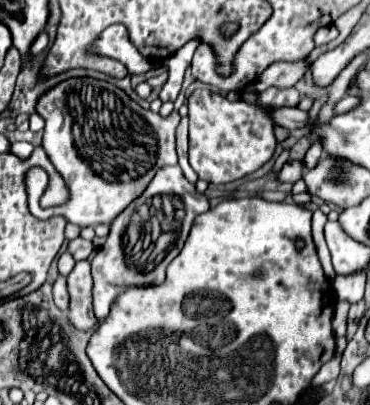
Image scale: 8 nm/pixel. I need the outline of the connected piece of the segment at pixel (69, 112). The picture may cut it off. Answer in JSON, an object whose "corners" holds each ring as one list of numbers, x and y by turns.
{"corners":[[67,79,47,91,39,103,37,103,37,113,45,121,45,135,43,135,43,149,47,151,53,167,61,173,67,189,69,189,69,199,63,205,57,207,42,208,40,206,41,195,47,187,49,181,48,174,39,167,30,169,25,178,26,191,28,195,28,207,37,219,47,219,47,217,65,217,69,223,75,223,79,227,95,227,99,223,111,225,111,221,133,201,137,199,157,169,165,165,177,165,177,153,175,153,175,129,181,121,179,113,173,111,169,117,161,117,159,113,145,111,141,109,135,101,129,99,125,91,119,87,107,83,107,81,97,81,97,79]]}

